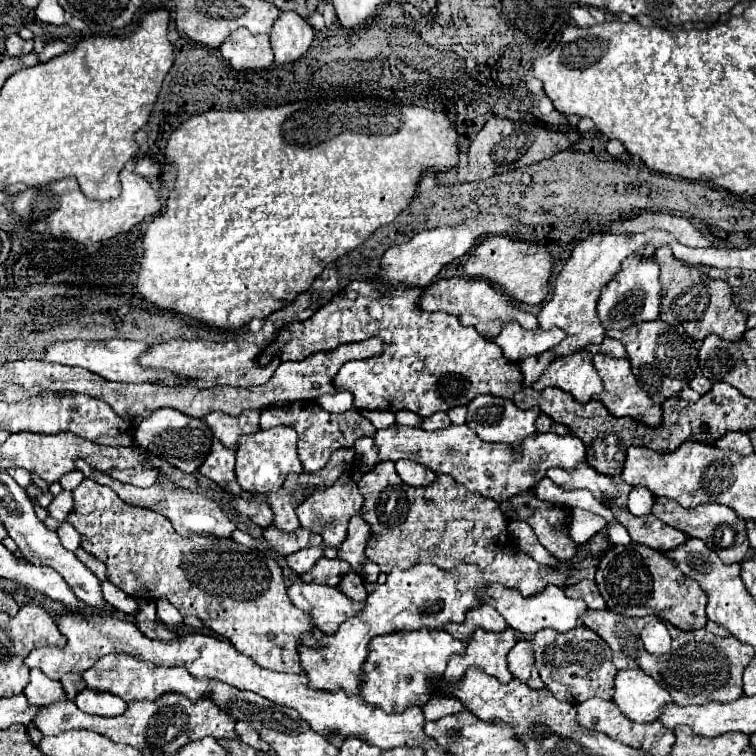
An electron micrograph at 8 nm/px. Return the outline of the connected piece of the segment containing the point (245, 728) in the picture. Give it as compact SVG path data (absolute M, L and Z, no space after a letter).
M244 720L242 722L236 722L236 734L240 736L240 740L244 744L248 744L248 746L252 746L256 750L262 750L262 752L268 752L270 750L270 746L264 740L260 740L258 732L248 722L244 722Z

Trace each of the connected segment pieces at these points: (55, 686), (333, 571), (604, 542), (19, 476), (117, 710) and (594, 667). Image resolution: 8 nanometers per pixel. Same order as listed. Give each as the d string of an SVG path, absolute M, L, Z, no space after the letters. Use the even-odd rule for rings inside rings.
M38 668L30 670L30 684L24 688L24 694L26 694L28 702L36 704L36 706L48 706L56 700L66 700L64 686L58 680L48 678Z
M320 558L316 562L316 568L312 568L312 572L304 572L300 578L304 582L314 582L314 584L328 584L328 586L336 586L342 576L350 570L350 564L344 560L328 560L328 558Z
M594 534L590 540L588 540L588 550L590 550L590 554L592 556L598 556L602 550L606 550L606 548L610 548L610 540L608 540L608 536L604 536L604 534Z
M10 468L10 470L6 470L22 488L28 488L30 484L32 484L32 480L30 480L30 472L26 472L26 470L22 470L22 468Z
M84 688L76 696L76 706L86 714L96 716L120 716L126 710L126 702L110 692L96 692L92 688Z
M586 626L572 628L572 632L564 634L552 630L536 632L534 658L540 678L558 700L568 700L572 704L582 704L588 698L612 700L614 676L618 672L612 664L612 650L596 632L588 630Z

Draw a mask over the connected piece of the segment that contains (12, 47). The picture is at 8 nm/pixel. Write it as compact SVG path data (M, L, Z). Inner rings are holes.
M18 34L6 38L6 54L8 56L24 56L34 50L34 40L22 40Z

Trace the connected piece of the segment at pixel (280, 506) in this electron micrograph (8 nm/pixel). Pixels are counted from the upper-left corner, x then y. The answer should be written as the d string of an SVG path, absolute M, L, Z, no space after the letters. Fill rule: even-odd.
M338 448L332 452L328 464L320 472L300 472L288 474L278 492L268 494L268 504L274 510L274 526L286 532L300 528L296 506L314 494L332 486L332 482L354 462L354 448Z

